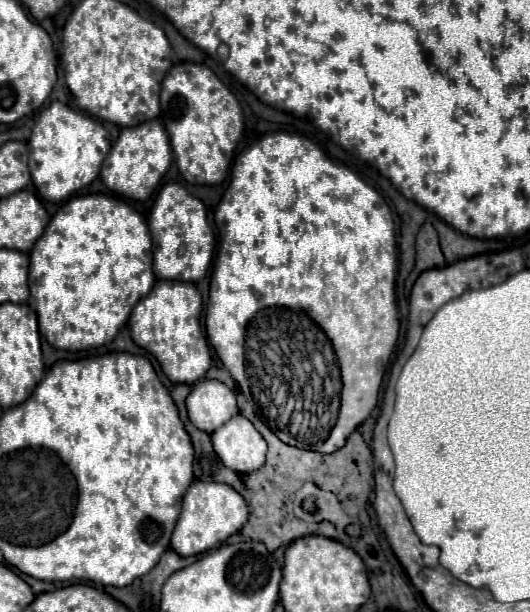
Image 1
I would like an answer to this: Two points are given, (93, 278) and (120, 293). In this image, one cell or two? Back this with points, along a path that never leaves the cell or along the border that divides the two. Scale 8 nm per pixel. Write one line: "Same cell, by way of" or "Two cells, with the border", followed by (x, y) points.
Same cell, by way of (115, 292)

